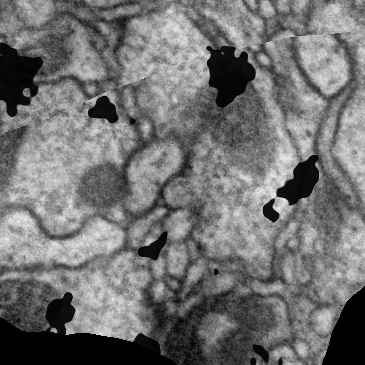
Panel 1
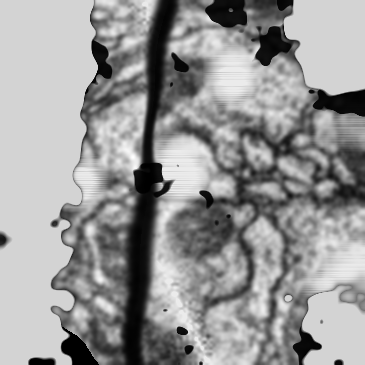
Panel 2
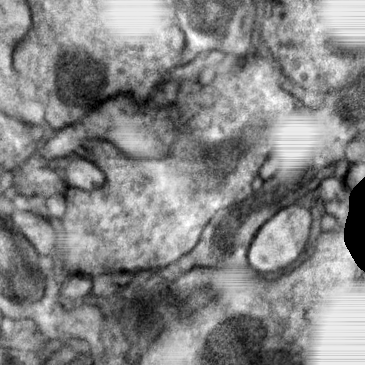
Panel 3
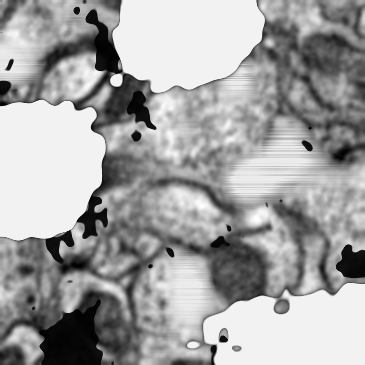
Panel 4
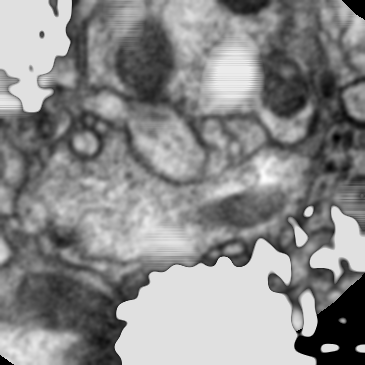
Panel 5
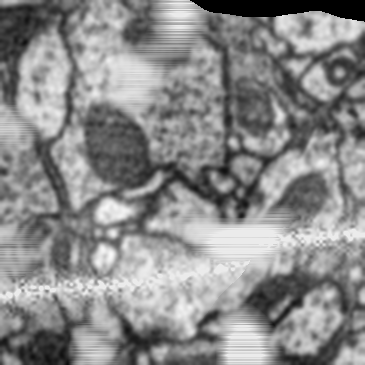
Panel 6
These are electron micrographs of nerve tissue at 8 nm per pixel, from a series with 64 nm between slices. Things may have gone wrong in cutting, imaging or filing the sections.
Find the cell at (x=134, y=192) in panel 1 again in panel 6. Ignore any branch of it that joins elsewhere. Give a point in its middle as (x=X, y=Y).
(x=181, y=212)

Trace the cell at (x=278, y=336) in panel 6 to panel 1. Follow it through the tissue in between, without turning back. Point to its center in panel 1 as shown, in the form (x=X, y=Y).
(x=323, y=59)

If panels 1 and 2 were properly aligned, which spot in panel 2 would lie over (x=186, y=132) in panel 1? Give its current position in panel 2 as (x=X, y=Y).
(x=177, y=134)

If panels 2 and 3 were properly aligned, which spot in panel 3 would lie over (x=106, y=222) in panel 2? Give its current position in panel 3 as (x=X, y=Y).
(x=228, y=23)

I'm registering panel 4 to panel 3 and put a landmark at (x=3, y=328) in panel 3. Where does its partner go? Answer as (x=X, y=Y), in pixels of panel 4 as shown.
(x=356, y=15)

